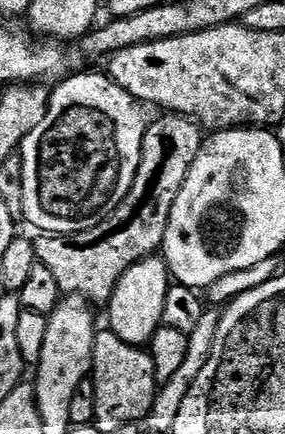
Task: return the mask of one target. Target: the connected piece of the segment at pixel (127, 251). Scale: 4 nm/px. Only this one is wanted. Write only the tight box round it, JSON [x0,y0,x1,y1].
[35,112,206,304]

